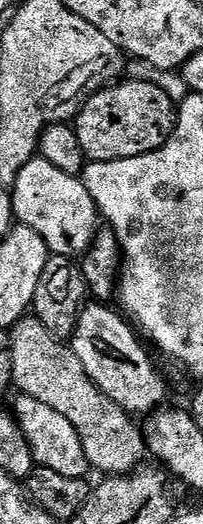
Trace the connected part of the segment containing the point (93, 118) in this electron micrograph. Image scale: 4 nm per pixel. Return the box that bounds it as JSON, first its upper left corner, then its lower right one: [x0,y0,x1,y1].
[76,79,178,162]

